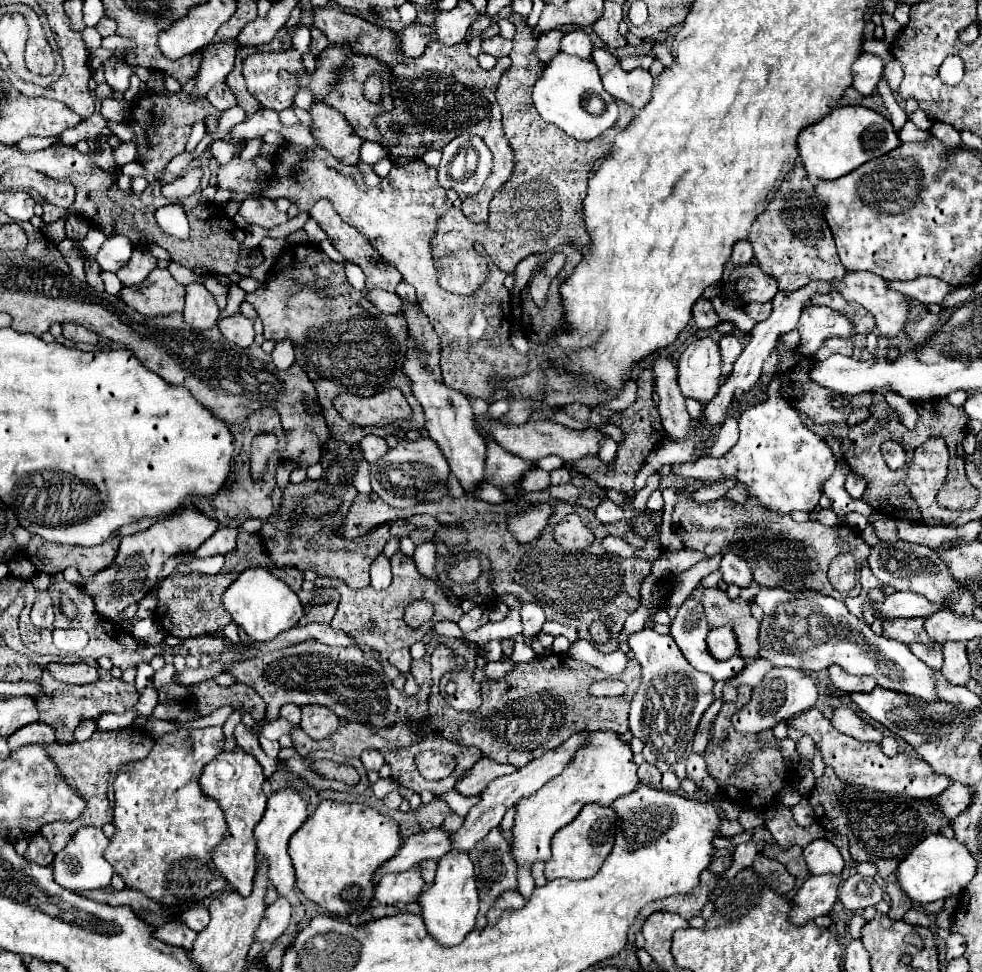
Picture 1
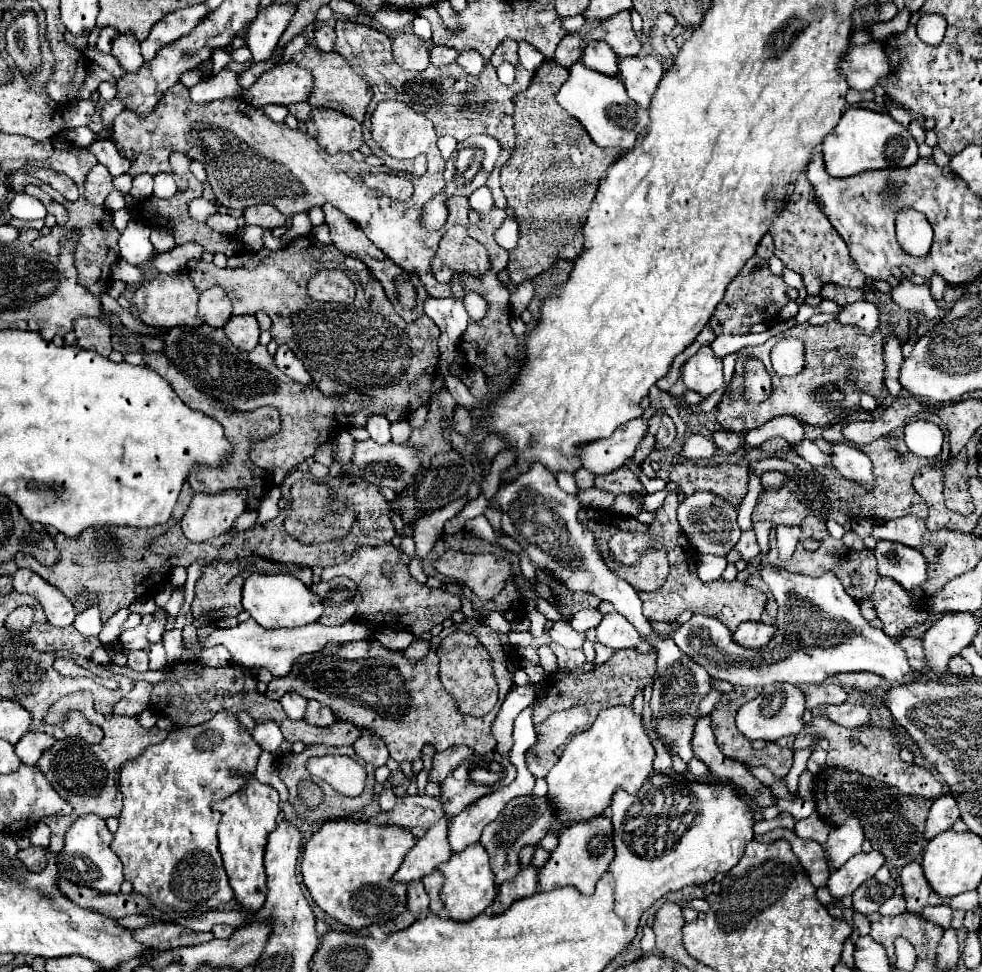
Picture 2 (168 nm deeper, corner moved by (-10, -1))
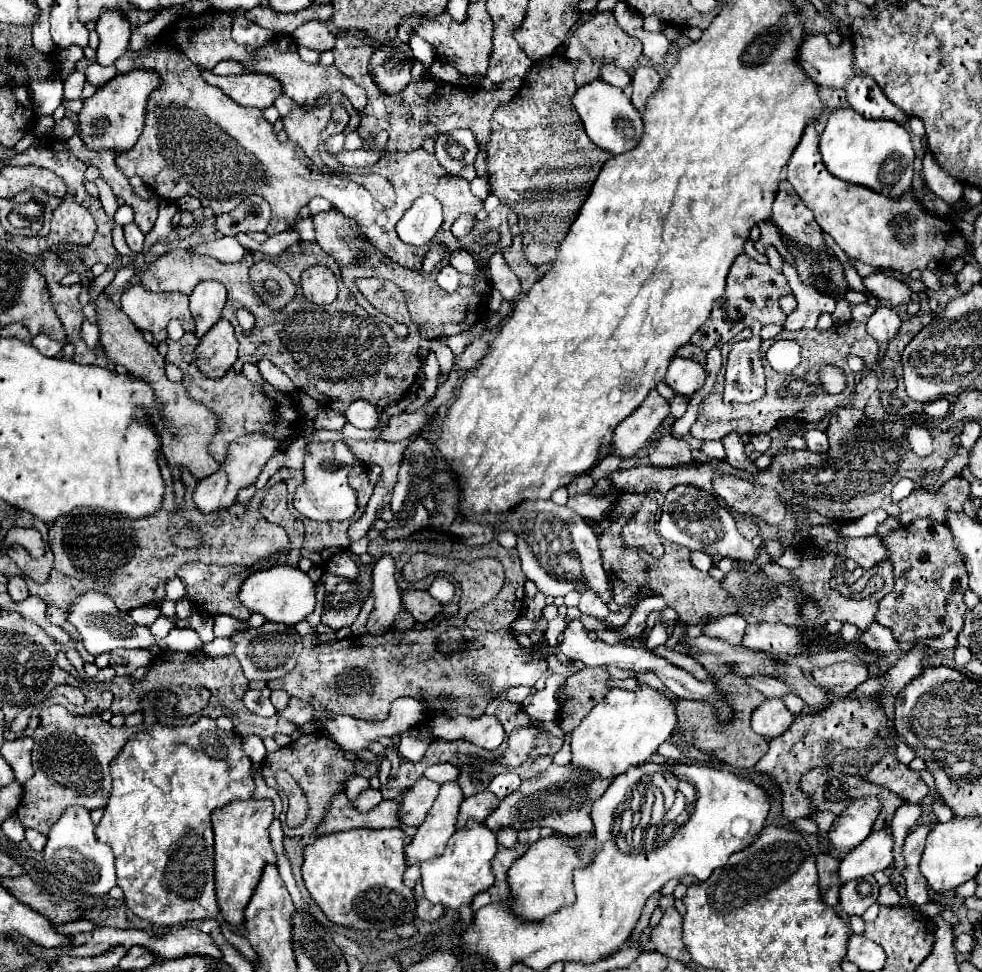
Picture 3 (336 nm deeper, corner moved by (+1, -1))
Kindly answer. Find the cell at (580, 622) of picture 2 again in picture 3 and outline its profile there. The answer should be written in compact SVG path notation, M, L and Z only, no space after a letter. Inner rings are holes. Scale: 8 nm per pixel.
M590 589L580 591L580 605L578 605L578 609L580 609L582 613L594 615L594 617L598 617L598 619L608 617L608 613L610 613L608 607L606 607L606 603L596 595L596 591L590 591Z

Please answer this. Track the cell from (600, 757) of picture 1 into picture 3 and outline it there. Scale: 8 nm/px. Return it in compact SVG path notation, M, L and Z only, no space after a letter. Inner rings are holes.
M638 683L636 691L614 687L572 731L572 765L586 767L592 775L618 777L632 765L644 763L656 749L670 739L678 723L676 705L664 691Z

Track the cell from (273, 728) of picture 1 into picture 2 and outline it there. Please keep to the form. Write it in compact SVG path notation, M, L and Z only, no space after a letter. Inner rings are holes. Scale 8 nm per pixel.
M261 723L253 731L255 743L261 745L261 749L275 753L281 747L281 729L277 723Z

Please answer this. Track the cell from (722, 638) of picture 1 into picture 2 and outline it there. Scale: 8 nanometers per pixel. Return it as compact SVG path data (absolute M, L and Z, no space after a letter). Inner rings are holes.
M741 623L737 627L737 631L731 635L735 643L739 643L741 647L747 647L747 649L759 649L763 647L775 633L775 627L773 625L765 625L765 623Z

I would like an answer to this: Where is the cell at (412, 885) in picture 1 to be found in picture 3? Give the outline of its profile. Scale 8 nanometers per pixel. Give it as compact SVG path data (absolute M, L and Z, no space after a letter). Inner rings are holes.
M448 781L440 785L440 793L428 811L426 821L418 827L412 843L406 847L408 865L414 861L428 861L444 853L448 839L456 833L458 809L462 801L464 795L458 783Z

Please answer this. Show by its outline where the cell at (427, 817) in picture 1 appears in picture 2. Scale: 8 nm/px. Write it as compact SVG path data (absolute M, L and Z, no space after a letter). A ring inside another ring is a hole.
M407 795L399 797L395 809L389 813L389 825L399 825L399 827L421 827L429 829L433 823L439 819L445 819L443 805L427 795Z

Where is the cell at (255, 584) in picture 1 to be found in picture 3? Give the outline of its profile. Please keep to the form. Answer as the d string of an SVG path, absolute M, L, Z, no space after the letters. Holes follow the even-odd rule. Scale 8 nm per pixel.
M272 565L270 569L252 573L244 581L244 587L240 591L240 601L252 613L262 613L266 617L266 621L296 625L314 611L314 605L316 605L314 595L316 595L316 585L308 577L308 573L304 573L292 565Z

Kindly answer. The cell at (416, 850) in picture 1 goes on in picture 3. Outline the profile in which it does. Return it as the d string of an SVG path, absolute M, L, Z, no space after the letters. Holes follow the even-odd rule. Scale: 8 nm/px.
M490 791L476 793L472 797L466 797L462 807L460 807L460 817L458 817L458 827L462 827L468 819L480 819L484 821L496 807L498 807L498 797Z

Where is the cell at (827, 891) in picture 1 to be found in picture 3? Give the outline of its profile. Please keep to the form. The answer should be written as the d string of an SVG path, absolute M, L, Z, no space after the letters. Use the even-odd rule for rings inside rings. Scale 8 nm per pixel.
M874 831L860 847L852 849L840 861L840 879L860 879L876 871L884 871L894 863L892 857L894 837L890 831Z

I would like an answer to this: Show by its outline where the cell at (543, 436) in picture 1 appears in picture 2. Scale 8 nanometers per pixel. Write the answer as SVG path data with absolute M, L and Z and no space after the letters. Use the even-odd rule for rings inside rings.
M641 417L631 419L623 423L623 427L615 431L615 435L577 447L581 465L595 475L611 473L635 453L635 447L639 445L645 433L647 433L647 421Z

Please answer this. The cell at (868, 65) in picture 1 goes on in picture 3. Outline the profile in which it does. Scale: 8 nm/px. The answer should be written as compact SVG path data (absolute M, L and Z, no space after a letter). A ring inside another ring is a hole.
M804 35L796 51L796 61L804 73L822 87L844 87L844 83L854 77L850 41L832 47L826 35Z

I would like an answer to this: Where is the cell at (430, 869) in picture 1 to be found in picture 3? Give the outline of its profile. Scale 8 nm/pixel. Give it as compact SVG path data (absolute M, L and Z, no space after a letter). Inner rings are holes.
M418 881L416 887L414 887L414 895L416 895L416 903L418 903L418 909L416 909L418 919L428 921L428 923L434 923L434 921L438 921L438 919L444 915L444 907L442 907L442 905L434 905L434 903L430 903L430 901L424 897L422 883L420 883L420 881Z

